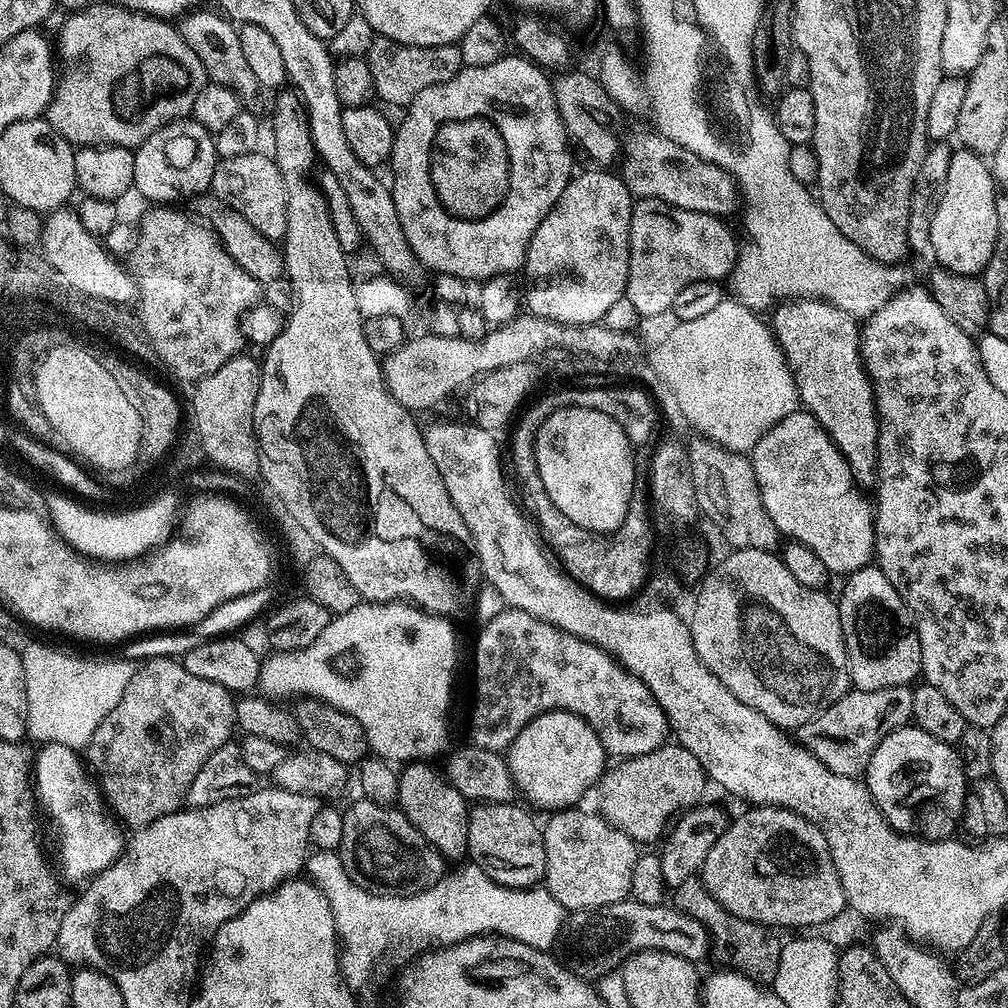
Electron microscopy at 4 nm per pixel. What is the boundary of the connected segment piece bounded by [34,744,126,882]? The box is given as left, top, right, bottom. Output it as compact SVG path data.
M45 744L39 750L41 752L34 756L35 799L39 807L40 804L44 807L60 835L60 864L65 874L72 880L87 881L109 868L124 851L126 840L123 835L120 837L121 825L106 807L85 761L76 757L79 756L77 749Z

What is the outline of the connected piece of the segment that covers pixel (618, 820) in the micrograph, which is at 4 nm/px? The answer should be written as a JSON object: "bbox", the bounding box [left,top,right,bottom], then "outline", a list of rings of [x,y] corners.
{"bbox":[598,742,705,845],"outline":[[[665,742],[650,754],[630,756],[617,764],[620,765],[609,767],[598,781],[599,811],[609,824],[641,845],[651,840],[659,841],[669,831],[673,821],[695,809],[699,805],[696,803],[704,796],[705,770],[698,758],[694,758],[694,754],[690,754],[690,750],[681,744]]]}

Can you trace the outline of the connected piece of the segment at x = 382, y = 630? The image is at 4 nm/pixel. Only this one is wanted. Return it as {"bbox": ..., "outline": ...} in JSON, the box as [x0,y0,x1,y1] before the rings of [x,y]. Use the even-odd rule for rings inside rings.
{"bbox":[259,602,460,762],"outline":[[[361,602],[358,606],[354,606],[354,610],[346,610],[346,614],[332,616],[328,621],[326,630],[322,630],[322,634],[318,634],[318,638],[314,638],[314,642],[310,642],[308,648],[300,648],[297,652],[277,652],[269,655],[269,660],[265,659],[260,666],[259,687],[265,688],[263,691],[272,698],[280,698],[276,696],[284,696],[287,692],[300,692],[296,694],[317,696],[330,706],[358,718],[358,722],[368,739],[369,749],[375,755],[382,757],[383,760],[389,762],[397,762],[396,760],[400,760],[399,762],[424,762],[432,758],[428,756],[436,756],[439,752],[445,751],[444,753],[447,753],[449,751],[448,707],[452,704],[452,683],[456,680],[456,663],[460,660],[460,652],[456,649],[456,632],[448,624],[451,623],[404,602],[386,604]]]}

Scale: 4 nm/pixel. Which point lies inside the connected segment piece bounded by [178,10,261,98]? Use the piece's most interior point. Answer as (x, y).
(216, 39)

